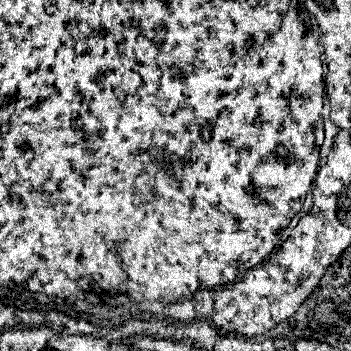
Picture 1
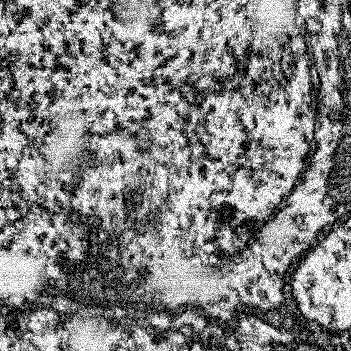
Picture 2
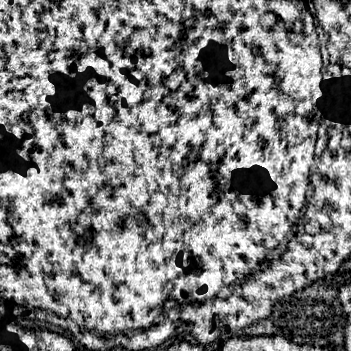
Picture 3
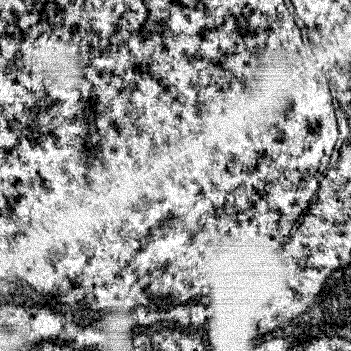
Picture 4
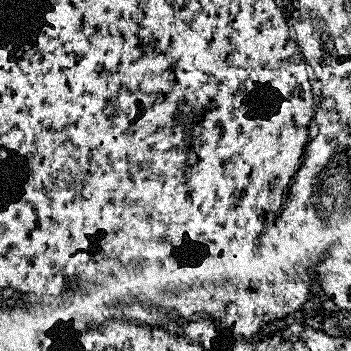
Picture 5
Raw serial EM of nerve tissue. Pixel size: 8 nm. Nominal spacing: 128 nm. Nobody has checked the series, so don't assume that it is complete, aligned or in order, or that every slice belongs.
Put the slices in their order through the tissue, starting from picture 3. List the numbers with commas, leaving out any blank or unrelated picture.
3, 4, 1, 5, 2

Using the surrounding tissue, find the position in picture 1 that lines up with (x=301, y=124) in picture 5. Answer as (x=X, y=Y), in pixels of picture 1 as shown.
(x=307, y=127)

